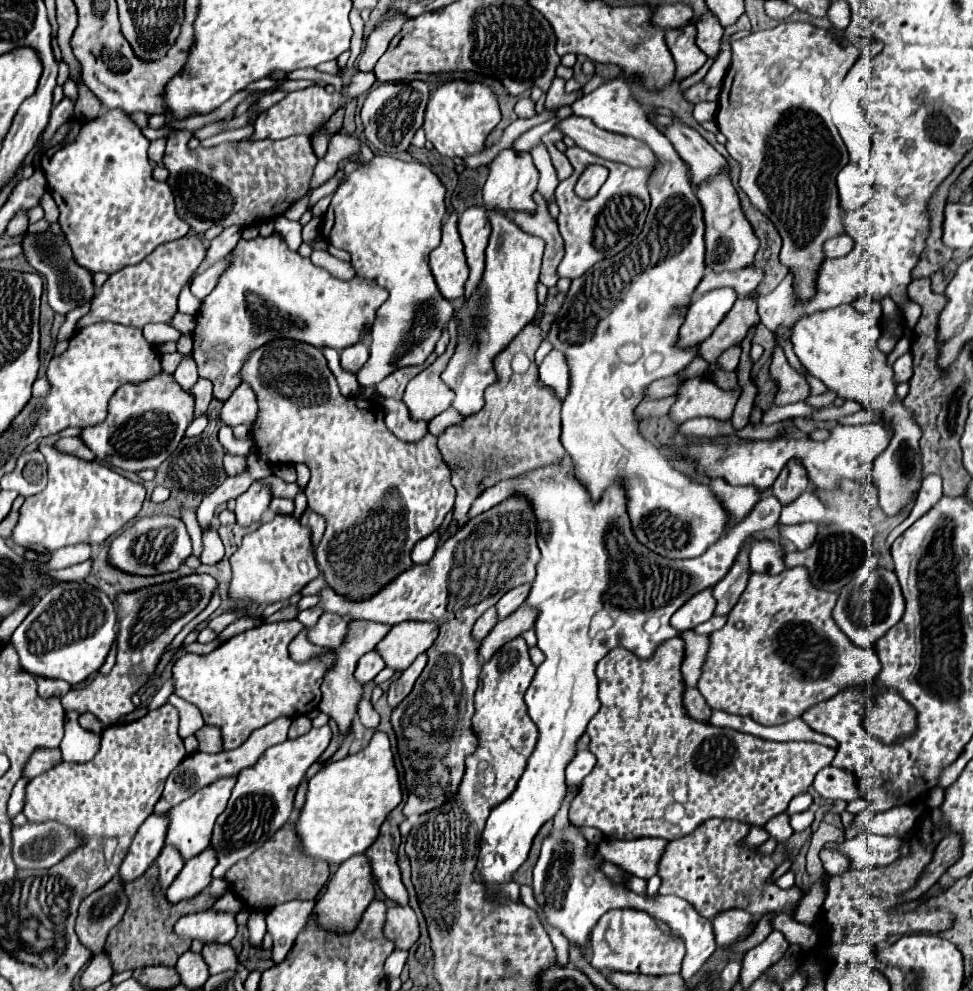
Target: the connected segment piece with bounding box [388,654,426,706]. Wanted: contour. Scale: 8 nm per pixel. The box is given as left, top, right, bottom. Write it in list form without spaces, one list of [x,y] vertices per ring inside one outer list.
[[[420,654],[420,656],[412,662],[412,666],[408,666],[408,668],[402,672],[402,676],[390,684],[390,688],[388,688],[388,704],[390,704],[390,706],[398,706],[398,704],[406,698],[406,694],[410,694],[416,678],[418,678],[420,672],[424,670],[424,666],[426,666],[426,656]]]

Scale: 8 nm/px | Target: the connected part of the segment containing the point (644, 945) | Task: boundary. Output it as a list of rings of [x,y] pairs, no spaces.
[[[614,908],[606,912],[590,936],[592,966],[598,970],[640,972],[640,974],[676,974],[684,958],[684,944],[680,938],[664,936],[648,912],[634,908]]]

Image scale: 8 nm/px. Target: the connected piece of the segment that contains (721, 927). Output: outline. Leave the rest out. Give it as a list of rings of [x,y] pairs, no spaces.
[[[730,908],[730,912],[718,912],[718,916],[714,916],[712,920],[718,946],[730,944],[742,934],[746,934],[746,930],[750,930],[752,920],[754,918],[748,916],[748,912],[742,912],[742,908]]]

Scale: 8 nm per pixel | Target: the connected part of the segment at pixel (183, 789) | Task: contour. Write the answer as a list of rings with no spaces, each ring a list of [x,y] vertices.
[[[282,716],[282,718],[278,718],[278,720],[266,724],[266,726],[258,728],[258,730],[254,730],[254,732],[250,734],[250,738],[248,738],[242,746],[238,746],[238,748],[234,748],[234,750],[218,752],[218,754],[208,754],[200,751],[188,754],[186,756],[187,758],[184,758],[184,760],[172,770],[172,774],[168,776],[166,788],[164,788],[164,792],[162,792],[162,798],[156,802],[156,812],[154,812],[154,814],[164,814],[164,810],[174,808],[176,804],[180,804],[182,800],[190,798],[190,796],[192,796],[194,792],[198,792],[200,788],[210,786],[210,784],[214,784],[214,782],[220,780],[220,778],[232,778],[232,776],[236,776],[242,768],[252,766],[266,748],[276,746],[276,744],[280,744],[280,742],[286,740],[288,726],[290,726],[290,718],[284,718],[284,716]]]

